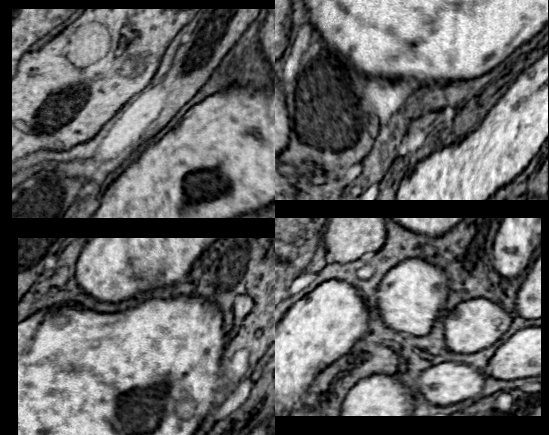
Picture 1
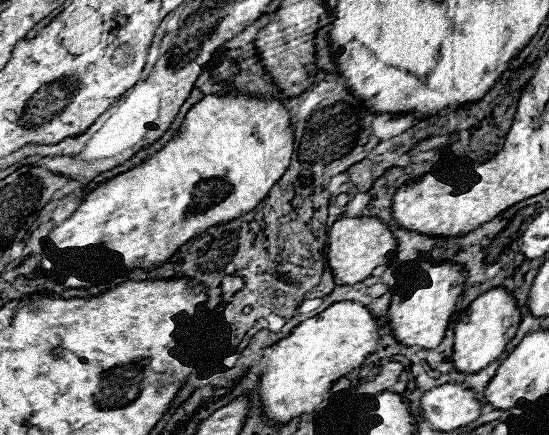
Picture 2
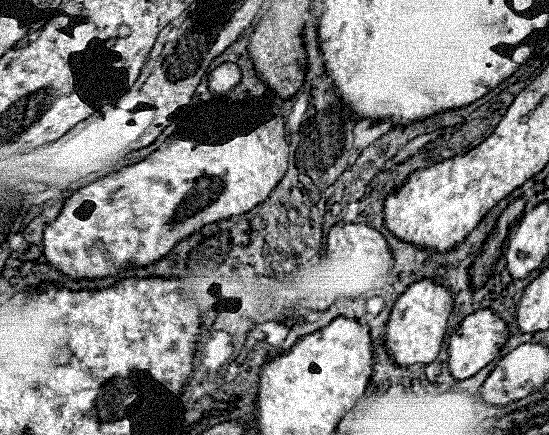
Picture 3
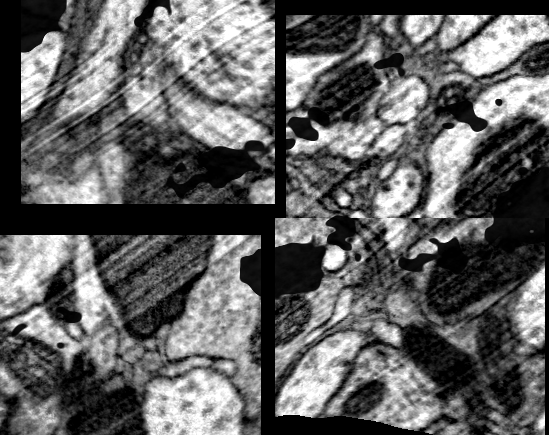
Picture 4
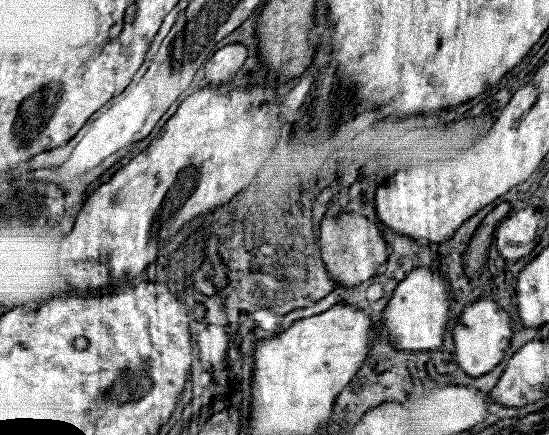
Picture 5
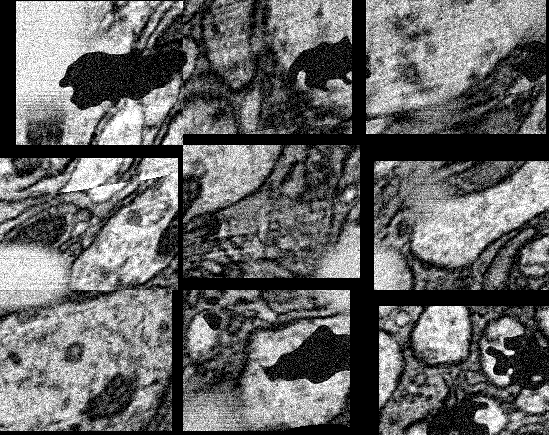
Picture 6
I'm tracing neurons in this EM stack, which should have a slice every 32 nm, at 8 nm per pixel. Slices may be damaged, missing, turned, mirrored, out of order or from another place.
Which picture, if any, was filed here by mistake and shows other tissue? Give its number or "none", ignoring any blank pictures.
4

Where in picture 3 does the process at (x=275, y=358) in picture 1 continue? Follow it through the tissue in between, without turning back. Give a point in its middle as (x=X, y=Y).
(x=301, y=400)

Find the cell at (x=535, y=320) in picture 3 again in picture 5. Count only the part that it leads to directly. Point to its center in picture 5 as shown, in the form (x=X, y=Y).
(x=544, y=287)

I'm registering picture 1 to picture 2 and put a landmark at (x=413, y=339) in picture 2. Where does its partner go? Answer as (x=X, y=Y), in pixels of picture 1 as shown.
(x=400, y=326)

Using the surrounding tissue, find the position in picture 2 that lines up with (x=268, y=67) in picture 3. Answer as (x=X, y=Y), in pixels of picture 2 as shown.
(x=272, y=68)

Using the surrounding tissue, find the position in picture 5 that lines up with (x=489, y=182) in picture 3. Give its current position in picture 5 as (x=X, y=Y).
(x=473, y=188)

